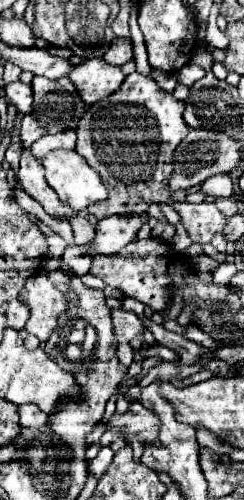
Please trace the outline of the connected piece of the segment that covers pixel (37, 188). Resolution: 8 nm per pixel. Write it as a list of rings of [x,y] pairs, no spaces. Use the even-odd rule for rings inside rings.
[[[24,149],[24,153],[22,153],[20,169],[18,169],[18,185],[30,197],[34,197],[50,217],[72,219],[78,215],[78,211],[70,209],[68,205],[62,205],[62,201],[58,201],[58,195],[54,193],[54,189],[50,189],[50,185],[46,185],[42,165],[38,163],[38,159],[32,155],[30,149]]]

